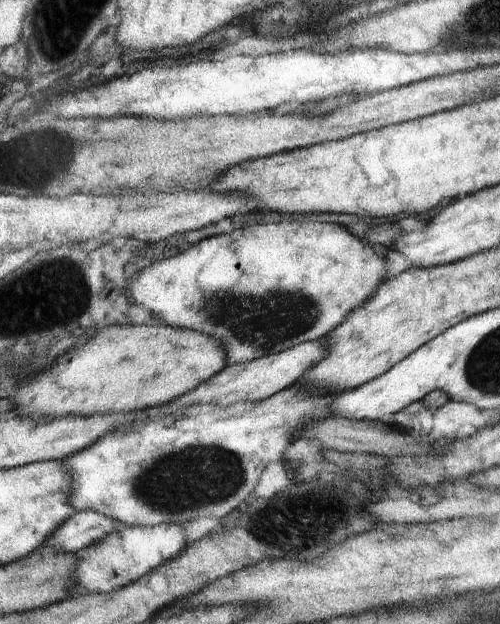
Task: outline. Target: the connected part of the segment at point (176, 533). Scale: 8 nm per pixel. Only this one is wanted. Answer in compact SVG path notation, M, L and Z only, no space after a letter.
M121 523L108 537L76 553L77 571L71 595L117 590L158 568L161 563L175 558L186 548L183 527L182 524L129 526Z

